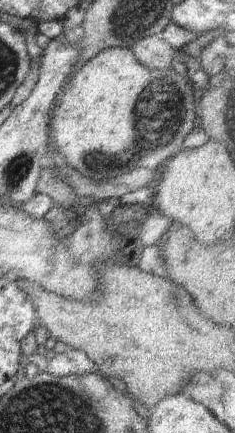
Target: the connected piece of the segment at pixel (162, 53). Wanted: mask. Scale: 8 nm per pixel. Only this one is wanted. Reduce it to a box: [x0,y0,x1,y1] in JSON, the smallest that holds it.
[130,35,175,70]

